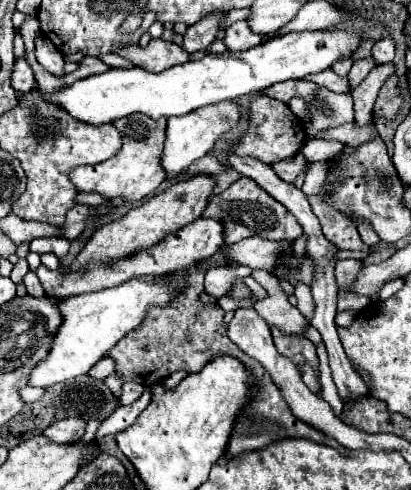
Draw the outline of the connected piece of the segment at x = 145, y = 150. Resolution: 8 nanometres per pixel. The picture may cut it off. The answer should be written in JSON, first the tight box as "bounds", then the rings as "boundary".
{"bounds":[70,115,166,201],"boundary":[[[128,115],[124,119],[116,119],[114,127],[122,135],[122,149],[112,159],[100,165],[80,165],[70,171],[72,183],[78,191],[98,191],[108,199],[124,197],[126,201],[142,201],[148,197],[164,179],[164,167],[160,167],[160,151],[164,151],[164,133],[166,119],[148,119],[146,115]]]}

